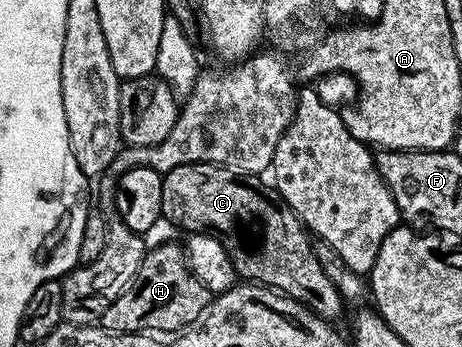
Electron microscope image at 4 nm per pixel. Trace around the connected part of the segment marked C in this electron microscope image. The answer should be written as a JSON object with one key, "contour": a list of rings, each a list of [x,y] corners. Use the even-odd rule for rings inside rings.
{"contour":[[[208,161],[174,167],[174,171],[163,174],[163,179],[160,208],[163,220],[181,225],[182,228],[188,229],[189,234],[205,233],[218,239],[218,243],[222,243],[222,247],[230,255],[237,274],[245,282],[266,285],[286,294],[287,297],[293,297],[329,323],[335,322],[335,317],[346,308],[345,300],[340,297],[334,283],[318,263],[313,238],[300,222],[296,212],[280,198],[271,184],[263,185],[259,176],[241,173],[232,167],[211,165]]]}

